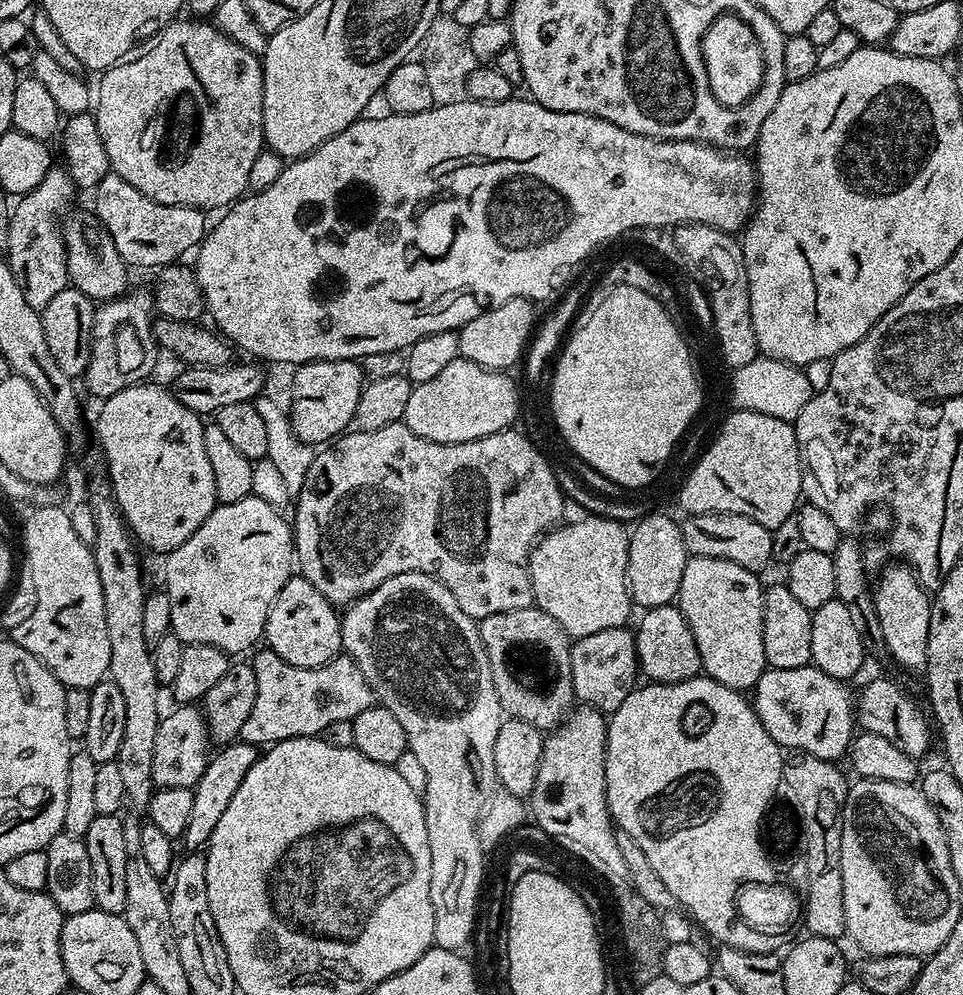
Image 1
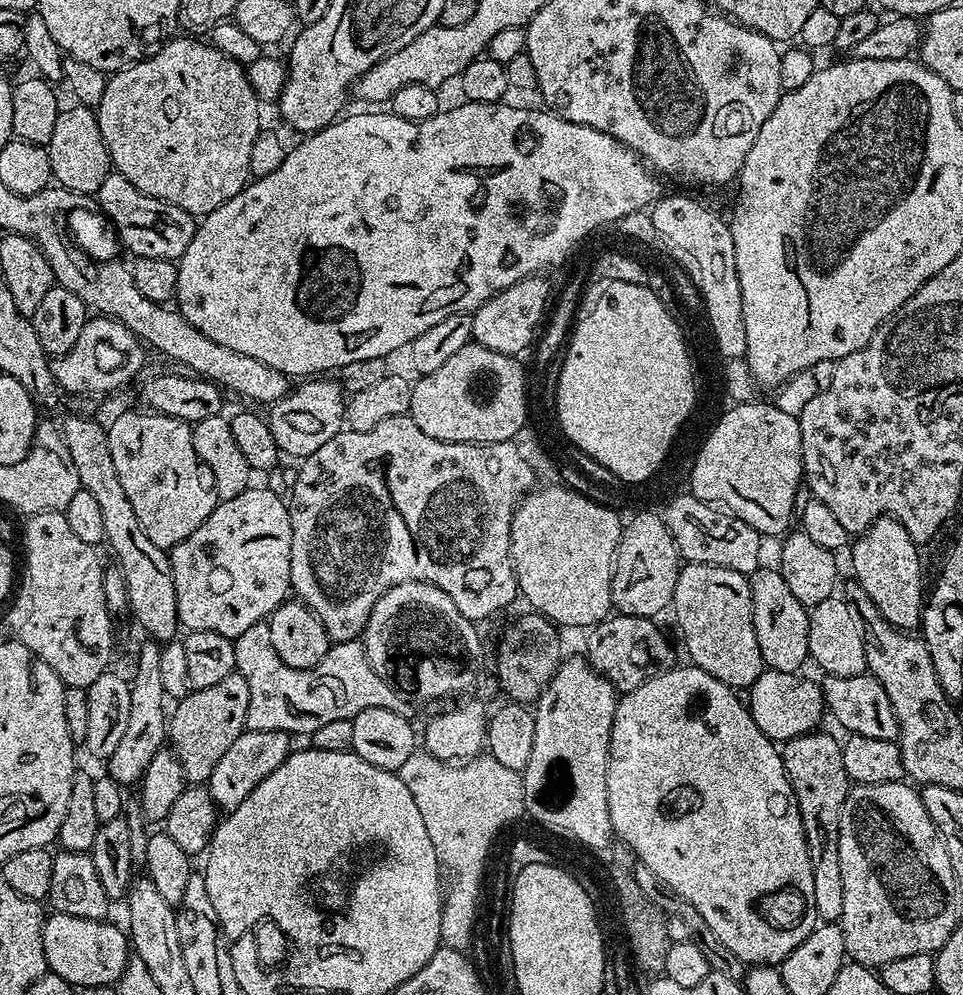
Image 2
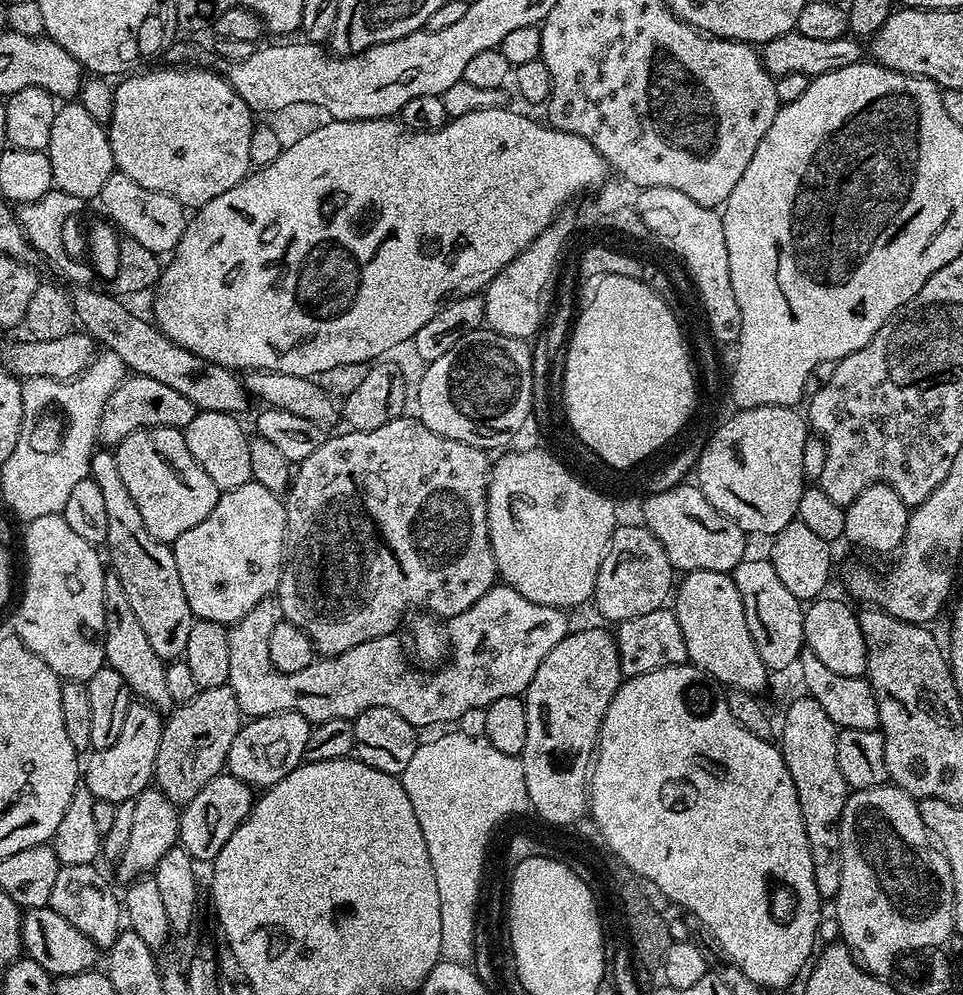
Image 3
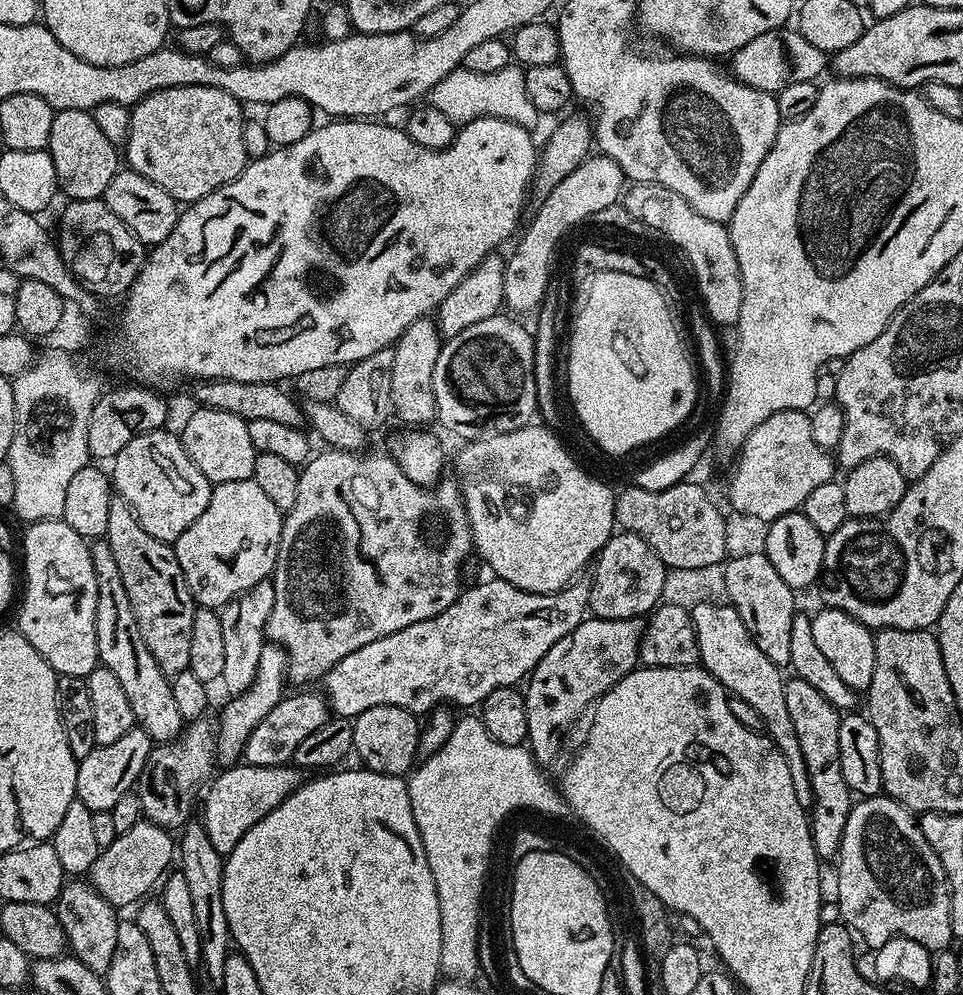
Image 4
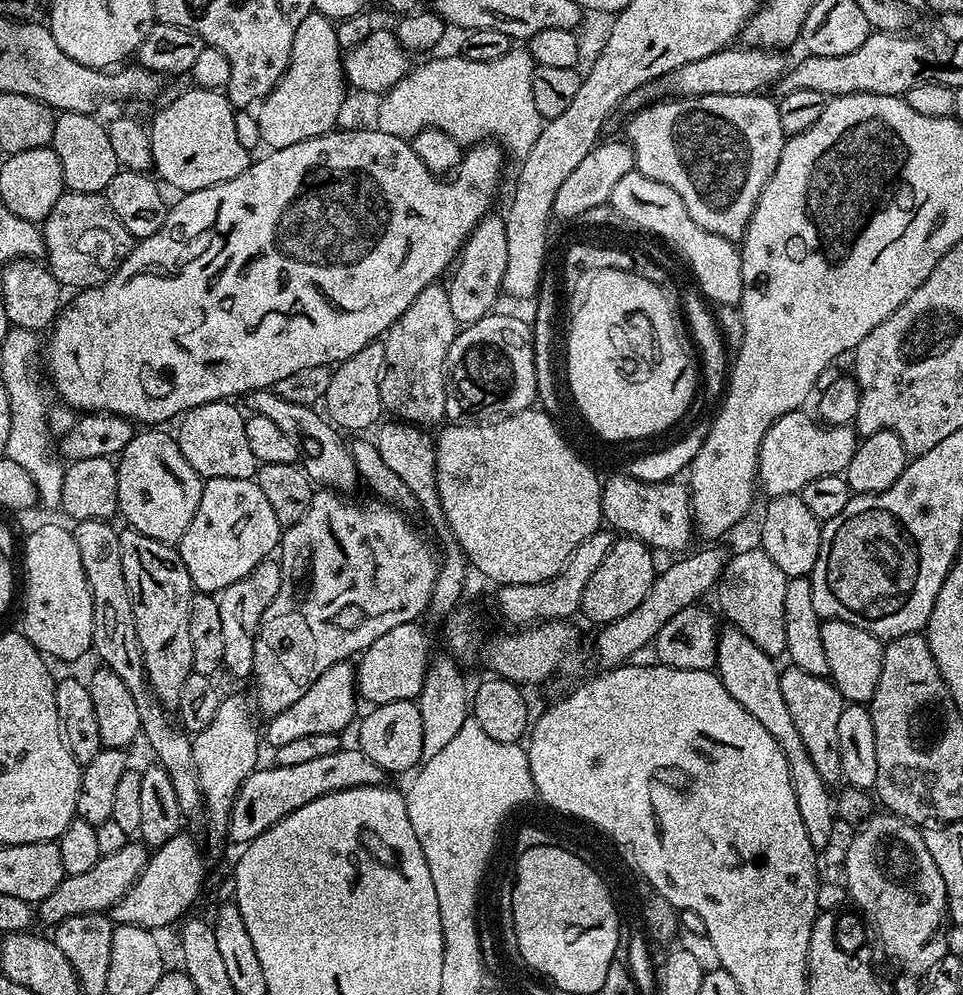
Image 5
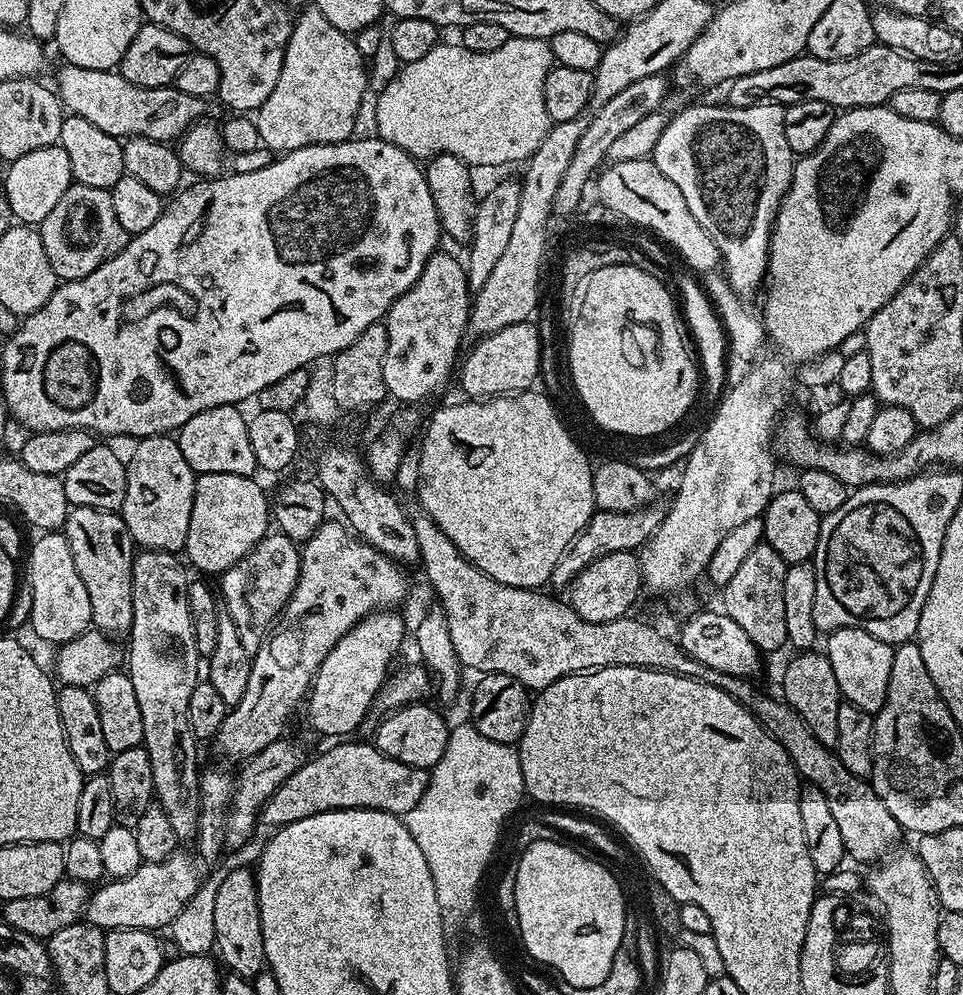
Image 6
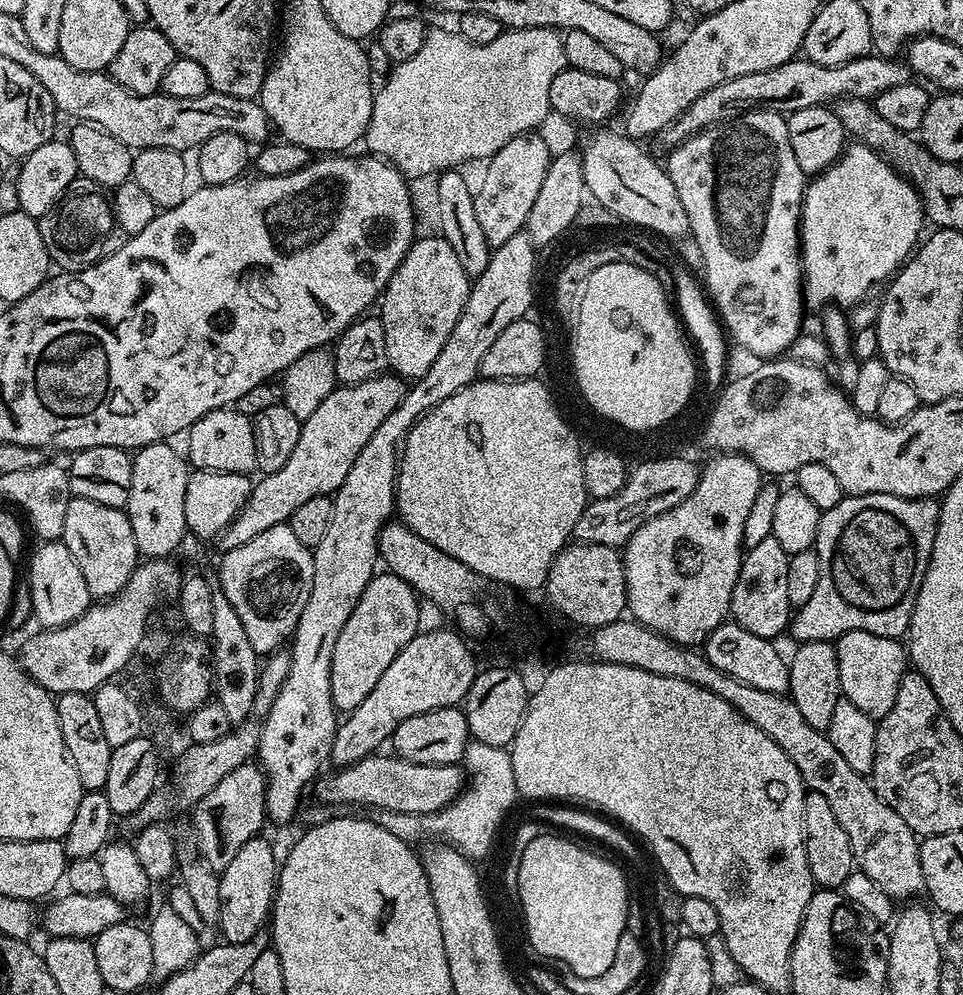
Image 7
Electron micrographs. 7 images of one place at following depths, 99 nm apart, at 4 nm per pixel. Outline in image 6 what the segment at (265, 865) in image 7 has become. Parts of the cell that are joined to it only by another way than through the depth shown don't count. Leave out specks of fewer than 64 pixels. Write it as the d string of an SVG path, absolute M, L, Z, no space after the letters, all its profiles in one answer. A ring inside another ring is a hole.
M251 867L233 870L219 887L215 899L214 934L215 951L220 951L219 959L224 959L223 967L231 975L255 978L265 971L264 943L262 942L262 918L258 910L256 874Z

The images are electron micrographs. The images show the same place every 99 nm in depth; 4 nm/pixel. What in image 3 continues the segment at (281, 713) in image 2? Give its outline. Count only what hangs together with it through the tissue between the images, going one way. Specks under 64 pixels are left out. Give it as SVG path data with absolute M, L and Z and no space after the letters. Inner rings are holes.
M500 582L486 594L482 594L482 598L478 598L478 602L470 606L470 610L447 621L446 635L450 655L437 676L423 676L420 672L408 673L408 660L404 657L404 648L396 634L362 642L342 654L327 657L326 662L313 662L306 666L306 670L286 674L278 671L274 662L270 662L270 634L278 622L278 604L275 599L269 598L258 602L258 606L250 610L250 614L246 614L237 624L228 628L230 674L227 685L232 688L241 712L248 718L273 716L279 712L297 712L313 725L317 725L325 724L330 718L353 721L368 708L385 708L402 714L402 718L406 718L406 722L410 722L413 728L423 730L432 728L435 724L460 720L467 712L472 712L475 708L483 710L490 702L503 696L523 694L534 678L534 670L542 666L542 658L546 658L546 654L550 654L550 650L554 650L558 642L568 637L568 616L565 609L530 602L530 598L522 598L518 590Z

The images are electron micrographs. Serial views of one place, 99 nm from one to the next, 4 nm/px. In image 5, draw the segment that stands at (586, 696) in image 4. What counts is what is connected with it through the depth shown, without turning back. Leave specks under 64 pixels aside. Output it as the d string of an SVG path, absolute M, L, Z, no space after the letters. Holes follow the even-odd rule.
M704 546L704 547L708 547L708 548L702 549L701 552L694 553L693 556L685 555L683 558L680 558L680 559L685 558L685 560L680 560L677 562L677 564L670 565L669 568L665 570L665 572L663 569L663 571L661 571L659 573L659 575L657 575L656 580L650 586L650 590L646 594L646 598L642 598L642 602L638 602L638 606L634 606L634 610L630 610L630 614L625 614L625 616L623 616L623 618L618 618L614 622L610 622L609 624L603 625L603 627L601 627L599 629L599 631L597 631L600 633L598 633L596 636L596 656L598 659L601 660L602 663L604 663L603 667L605 669L619 668L619 667L629 663L629 661L631 661L633 659L633 657L635 657L635 656L632 656L635 654L635 652L642 651L643 648L647 646L647 644L649 647L649 645L651 645L653 643L653 641L655 641L656 635L658 634L658 630L662 630L662 626L666 622L670 622L670 618L674 618L674 614L678 614L678 610L686 610L686 606L690 606L691 604L695 604L697 602L703 601L703 599L702 599L703 596L706 595L707 592L711 590L711 588L713 591L713 589L715 589L717 587L717 585L719 585L720 576L724 572L724 566L725 566L725 564L728 563L728 561L730 559L729 553L726 554L723 552L722 549L716 548L716 547L720 547L720 546Z

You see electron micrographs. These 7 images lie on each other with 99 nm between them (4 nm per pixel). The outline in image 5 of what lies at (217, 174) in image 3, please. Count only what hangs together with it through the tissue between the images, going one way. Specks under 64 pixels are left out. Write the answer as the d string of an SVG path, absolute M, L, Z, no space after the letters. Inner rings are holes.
M189 87L189 92L176 96L156 117L148 128L148 138L152 147L152 168L155 175L165 185L177 188L177 193L206 190L206 186L214 186L218 182L230 182L230 178L238 178L248 168L250 149L238 142L238 133L234 130L234 118L237 109L233 108L223 91L215 92L209 88Z

